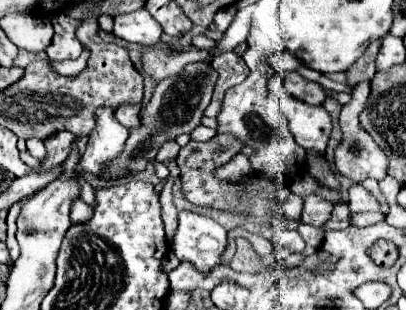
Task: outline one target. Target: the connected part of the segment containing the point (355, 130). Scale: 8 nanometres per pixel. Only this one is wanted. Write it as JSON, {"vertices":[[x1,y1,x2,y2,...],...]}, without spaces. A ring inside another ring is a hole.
{"vertices":[[362,82,358,84,358,88,354,90,352,94,352,100,342,106,342,112,340,112,340,128,344,132,344,140,342,144,336,148,336,168,340,174,344,174,346,178,352,178,354,182,362,182,366,178,376,178,376,180,382,180,386,176,386,170,388,170,388,158,386,154,378,148,378,144,360,128,360,122,358,122,358,116,368,100,368,94,370,94,370,82]]}

